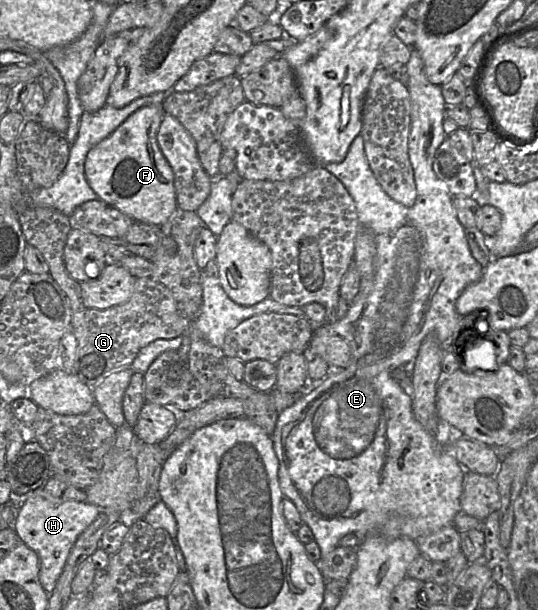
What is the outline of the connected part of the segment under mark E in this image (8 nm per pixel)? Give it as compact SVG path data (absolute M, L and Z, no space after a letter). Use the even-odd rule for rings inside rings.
M412 49L409 62L406 64L409 81L407 84L411 102L411 131L409 135L408 151L410 163L414 171L417 196L414 204L410 207L393 200L382 188L373 171L370 168L365 154L363 136L358 135L352 142L346 158L340 163L329 163L324 167L331 174L336 176L345 186L353 198L358 213L358 220L361 226L369 228L375 236L376 256L374 270L371 276L361 278L359 292L349 303L349 308L343 318L335 322L324 323L340 335L351 349L351 360L346 367L330 367L326 376L319 382L309 382L303 389L302 395L288 408L279 413L275 429L272 433L272 442L275 454L278 458L278 479L283 495L290 499L298 509L303 523L307 524L313 532L314 541L321 551L321 558L326 557L337 546L340 539L353 533L360 539L360 543L369 535L380 535L385 538L395 539L409 537L414 541L420 537L429 535L446 526L453 526L456 514L461 511L460 496L463 490L463 479L465 469L455 458L449 446L440 444L433 432L427 431L416 419L412 398L392 377L392 371L406 363L413 361L419 351L422 342L427 337L434 337L438 343L443 344L455 331L464 315L457 313L455 303L463 290L469 285L477 282L483 275L484 267L473 257L465 235L465 228L459 222L456 210L452 202L447 185L440 180L433 170L433 160L437 149L448 138L444 131L444 120L447 117L447 104L444 100L442 87L432 84L426 76L425 67L416 67L417 49Z

